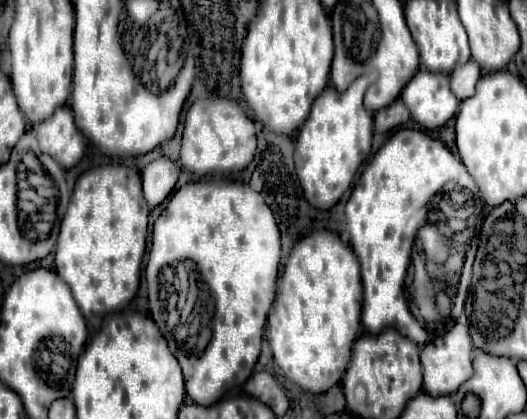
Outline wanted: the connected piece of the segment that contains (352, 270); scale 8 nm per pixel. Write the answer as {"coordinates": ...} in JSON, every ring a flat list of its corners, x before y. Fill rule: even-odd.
{"coordinates":[[328,229,302,237,290,251,266,327,274,361,286,379,310,393,322,393,338,385,350,361,352,341,358,337,360,309,360,265,350,245]]}

